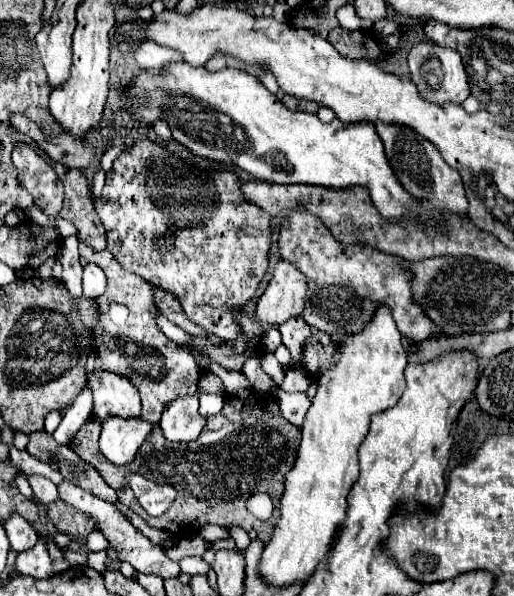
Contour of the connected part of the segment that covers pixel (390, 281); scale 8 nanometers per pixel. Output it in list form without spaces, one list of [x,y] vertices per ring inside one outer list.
[[[303,209],[291,211],[291,215],[281,221],[277,247],[281,257],[299,267],[299,271],[305,275],[307,301],[301,317],[309,327],[337,335],[359,333],[371,321],[375,309],[379,305],[387,305],[403,337],[419,343],[445,335],[439,333],[439,329],[435,329],[435,325],[423,317],[423,309],[411,301],[411,269],[407,269],[409,261],[367,245],[345,247],[333,239],[329,229],[315,215]]]

